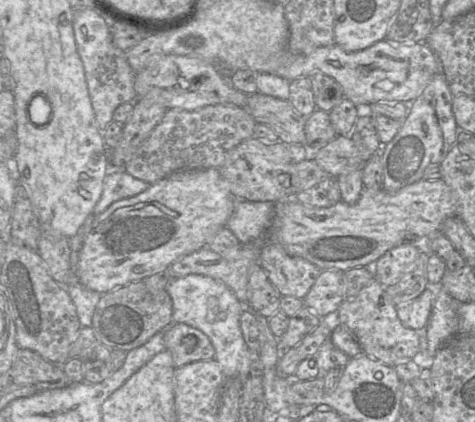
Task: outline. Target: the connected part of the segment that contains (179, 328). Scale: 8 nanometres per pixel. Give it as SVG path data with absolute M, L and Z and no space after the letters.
M173 323L163 331L165 349L171 353L173 365L179 368L188 363L215 358L215 349L206 334L183 323Z

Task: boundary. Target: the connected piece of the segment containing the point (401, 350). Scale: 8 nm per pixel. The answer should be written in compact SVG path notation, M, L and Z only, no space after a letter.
M375 278L355 297L345 298L337 310L338 323L355 335L363 353L389 366L420 359L420 334L405 327L390 296Z

